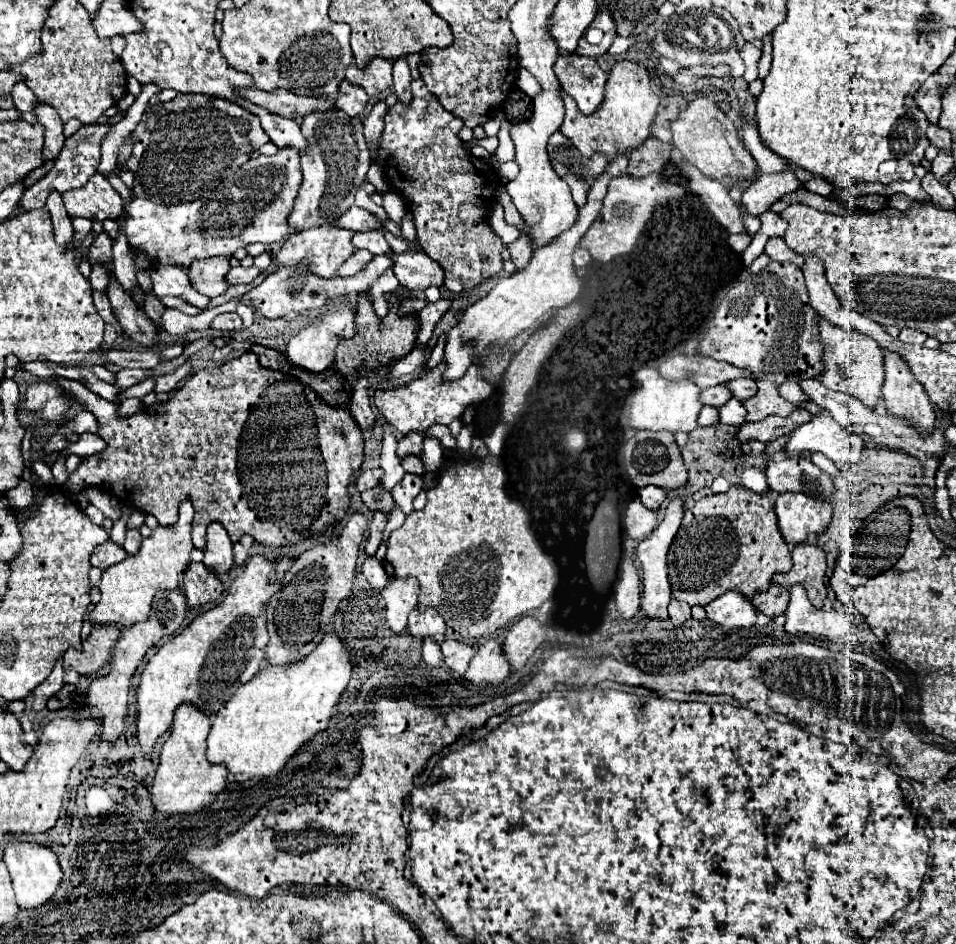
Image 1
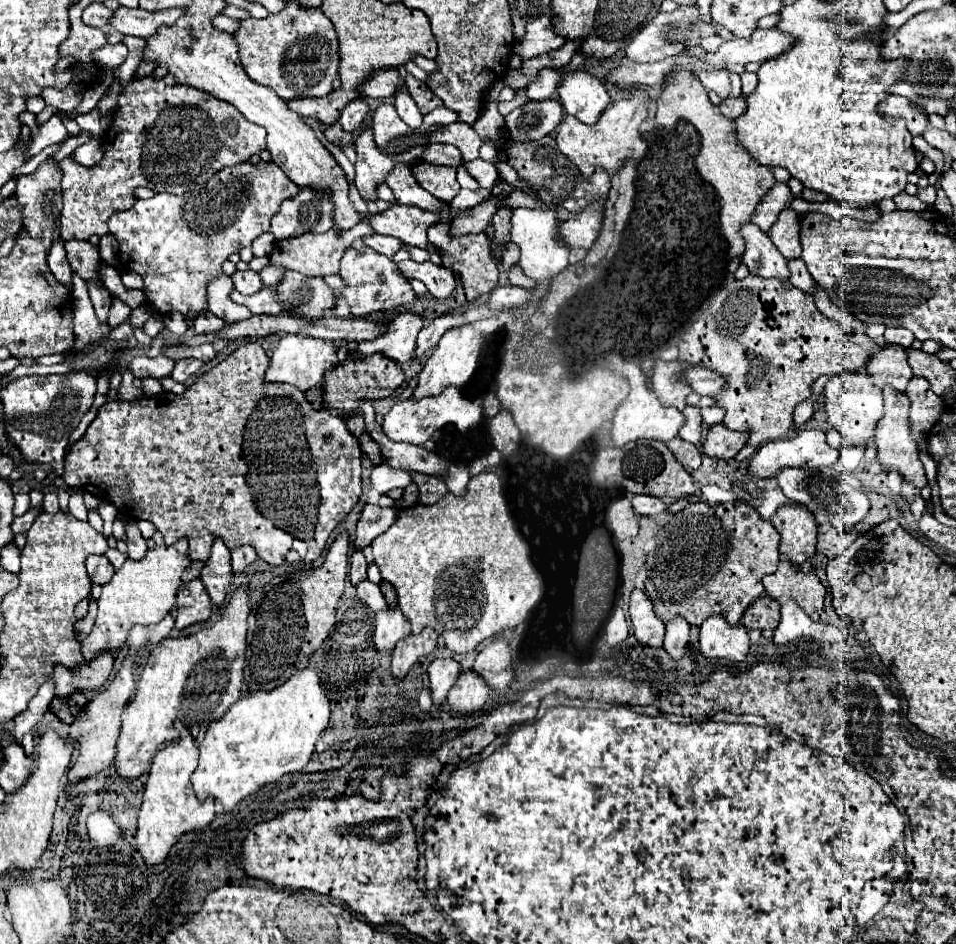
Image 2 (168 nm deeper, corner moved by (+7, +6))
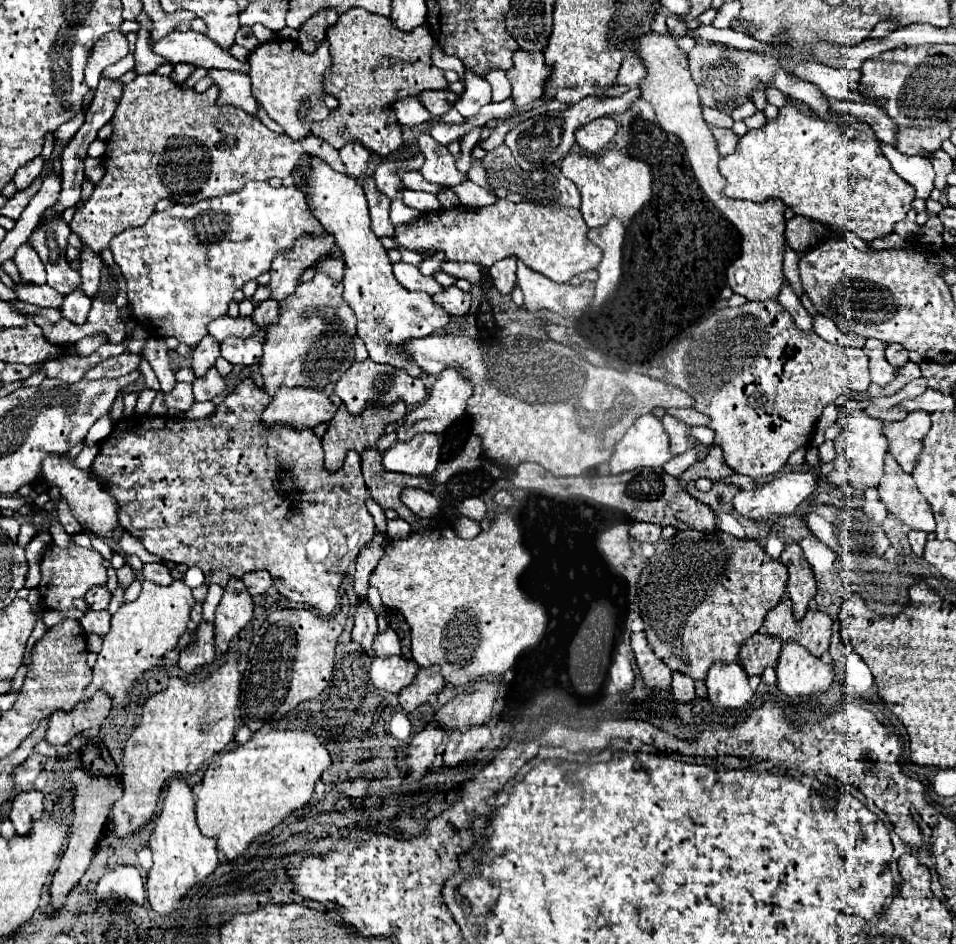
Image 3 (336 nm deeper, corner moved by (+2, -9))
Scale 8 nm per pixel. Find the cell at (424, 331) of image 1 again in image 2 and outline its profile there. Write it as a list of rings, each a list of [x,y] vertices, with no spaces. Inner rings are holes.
[[[415,311],[399,313],[395,319],[389,321],[389,329],[379,335],[373,341],[363,341],[357,345],[355,355],[371,355],[371,353],[383,353],[389,355],[389,359],[405,363],[413,357],[415,351],[415,339],[417,333],[423,329],[425,317]]]

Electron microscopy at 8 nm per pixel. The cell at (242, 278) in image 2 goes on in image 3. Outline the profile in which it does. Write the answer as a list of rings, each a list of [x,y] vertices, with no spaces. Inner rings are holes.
[[[274,300],[262,302],[260,306],[254,308],[252,320],[254,320],[254,324],[258,324],[260,332],[266,332],[268,326],[278,324],[278,304],[274,304]]]

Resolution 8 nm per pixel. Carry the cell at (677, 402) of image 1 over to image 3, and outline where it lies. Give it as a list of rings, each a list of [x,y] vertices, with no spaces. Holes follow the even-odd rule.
[[[646,414],[640,416],[618,442],[608,468],[610,474],[616,476],[634,468],[662,468],[670,458],[670,442],[662,422]]]

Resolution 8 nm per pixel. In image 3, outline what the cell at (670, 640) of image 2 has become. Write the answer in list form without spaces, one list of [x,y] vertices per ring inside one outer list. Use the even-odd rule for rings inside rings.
[[[676,672],[672,678],[672,696],[674,696],[674,702],[682,702],[682,704],[692,702],[694,700],[694,680]]]

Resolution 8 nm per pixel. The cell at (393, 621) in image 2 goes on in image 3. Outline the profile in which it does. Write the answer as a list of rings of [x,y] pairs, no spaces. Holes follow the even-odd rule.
[[[402,656],[374,658],[370,666],[372,684],[378,690],[386,690],[392,694],[400,694],[400,690],[414,680],[416,672],[418,672],[418,666],[414,664],[414,660],[406,660]]]

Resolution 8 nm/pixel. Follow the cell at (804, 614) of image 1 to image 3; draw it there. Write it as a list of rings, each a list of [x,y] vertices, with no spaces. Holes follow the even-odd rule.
[[[784,644],[778,666],[778,688],[790,698],[810,698],[826,692],[832,684],[832,666],[824,660],[814,660],[796,644]]]

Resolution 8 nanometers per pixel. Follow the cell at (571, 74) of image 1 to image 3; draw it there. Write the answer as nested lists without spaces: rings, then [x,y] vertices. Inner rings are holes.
[[[598,118],[578,128],[576,144],[582,152],[596,156],[608,148],[608,144],[614,140],[614,134],[616,134],[616,122],[612,118]]]

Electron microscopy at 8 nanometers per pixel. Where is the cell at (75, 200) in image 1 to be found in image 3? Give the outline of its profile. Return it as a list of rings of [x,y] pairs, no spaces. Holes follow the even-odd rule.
[[[160,74],[136,76],[136,80],[126,84],[116,114],[110,120],[112,134],[102,158],[106,174],[90,200],[76,208],[70,230],[100,254],[120,232],[146,224],[156,202],[162,198],[174,198],[176,194],[216,198],[242,190],[250,180],[286,178],[304,152],[322,156],[330,168],[342,172],[338,150],[328,142],[310,136],[310,140],[294,144],[290,136],[268,130],[248,112],[230,104],[218,106],[216,100],[216,86],[204,92],[186,90]]]

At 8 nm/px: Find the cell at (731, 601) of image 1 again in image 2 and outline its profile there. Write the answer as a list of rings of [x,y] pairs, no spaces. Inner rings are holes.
[[[721,613],[709,615],[701,623],[699,647],[705,657],[723,657],[731,661],[743,661],[749,653],[749,629],[743,623],[729,625]]]

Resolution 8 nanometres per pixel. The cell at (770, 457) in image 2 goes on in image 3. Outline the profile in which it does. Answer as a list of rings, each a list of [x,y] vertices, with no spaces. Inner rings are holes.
[[[782,472],[760,490],[740,490],[732,506],[748,520],[766,520],[768,516],[788,516],[814,492],[814,472]]]

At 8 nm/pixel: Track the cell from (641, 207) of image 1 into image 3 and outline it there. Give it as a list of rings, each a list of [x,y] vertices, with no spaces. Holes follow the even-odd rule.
[[[498,200],[496,204],[484,208],[456,206],[450,210],[422,214],[410,224],[396,226],[394,240],[398,246],[422,256],[444,252],[450,262],[474,262],[484,268],[514,256],[530,270],[540,272],[554,282],[570,282],[572,276],[596,268],[598,260],[602,260],[602,250],[592,244],[586,234],[582,234],[580,210],[536,206],[526,200]]]

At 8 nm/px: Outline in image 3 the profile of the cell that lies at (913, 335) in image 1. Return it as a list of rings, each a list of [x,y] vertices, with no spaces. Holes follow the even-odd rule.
[[[888,344],[886,346],[886,360],[894,366],[894,368],[902,368],[908,362],[908,350],[902,348],[900,344]]]

